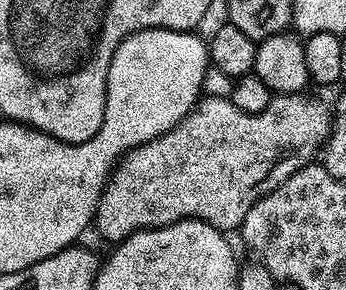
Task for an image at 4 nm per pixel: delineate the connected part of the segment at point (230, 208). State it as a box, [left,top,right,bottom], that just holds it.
[94,93,329,244]

